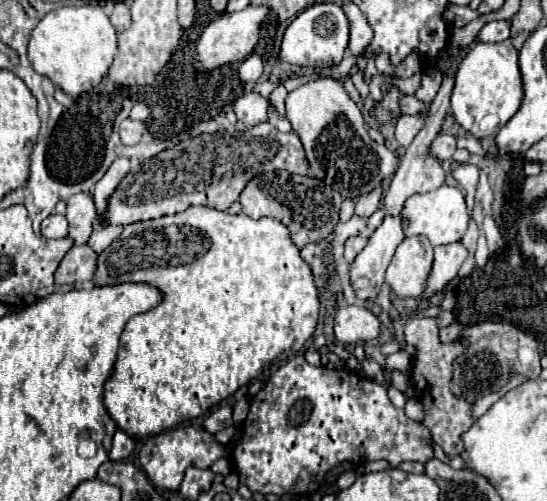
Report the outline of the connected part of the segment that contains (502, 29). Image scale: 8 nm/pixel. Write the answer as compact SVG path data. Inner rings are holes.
M489 21L483 25L483 29L477 35L477 41L481 43L499 43L509 39L511 25L507 21Z

